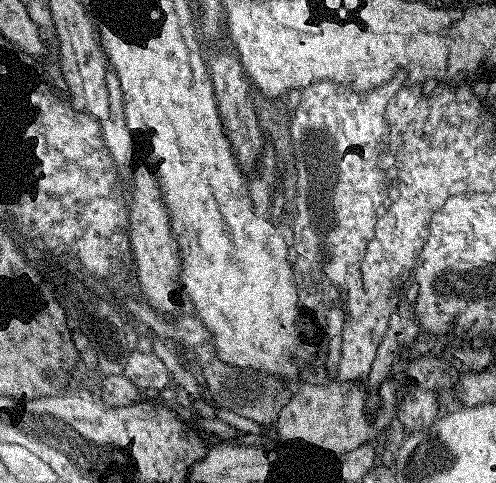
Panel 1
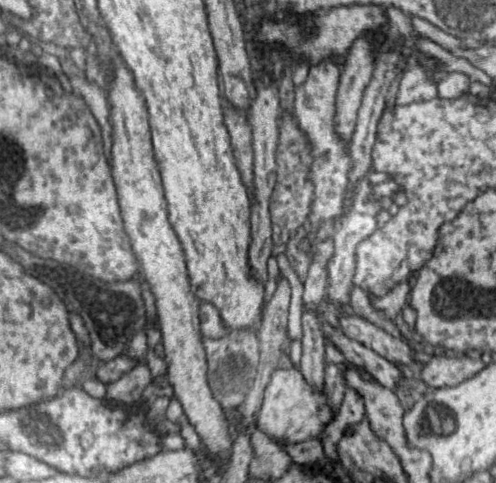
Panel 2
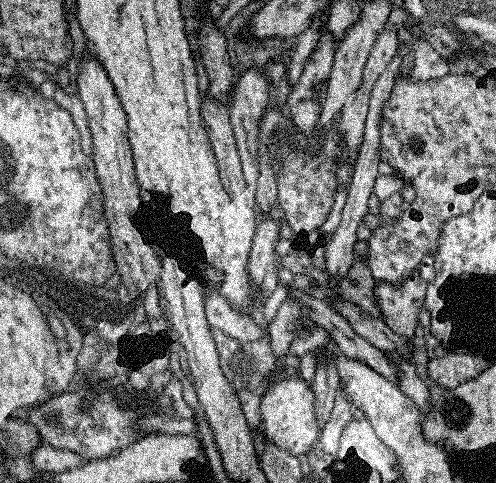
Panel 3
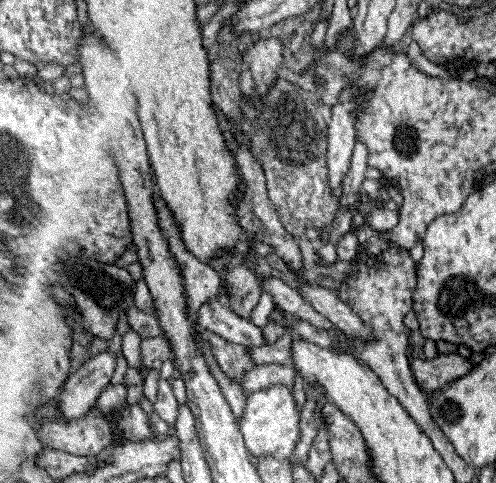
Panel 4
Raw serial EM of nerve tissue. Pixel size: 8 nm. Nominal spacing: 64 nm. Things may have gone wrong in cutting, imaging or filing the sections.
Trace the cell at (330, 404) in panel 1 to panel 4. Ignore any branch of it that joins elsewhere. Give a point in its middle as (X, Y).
(270, 424)

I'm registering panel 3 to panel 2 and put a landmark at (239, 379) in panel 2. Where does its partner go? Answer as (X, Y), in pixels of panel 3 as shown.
(251, 372)

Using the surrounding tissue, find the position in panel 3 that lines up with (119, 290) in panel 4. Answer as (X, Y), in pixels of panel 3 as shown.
(104, 311)

